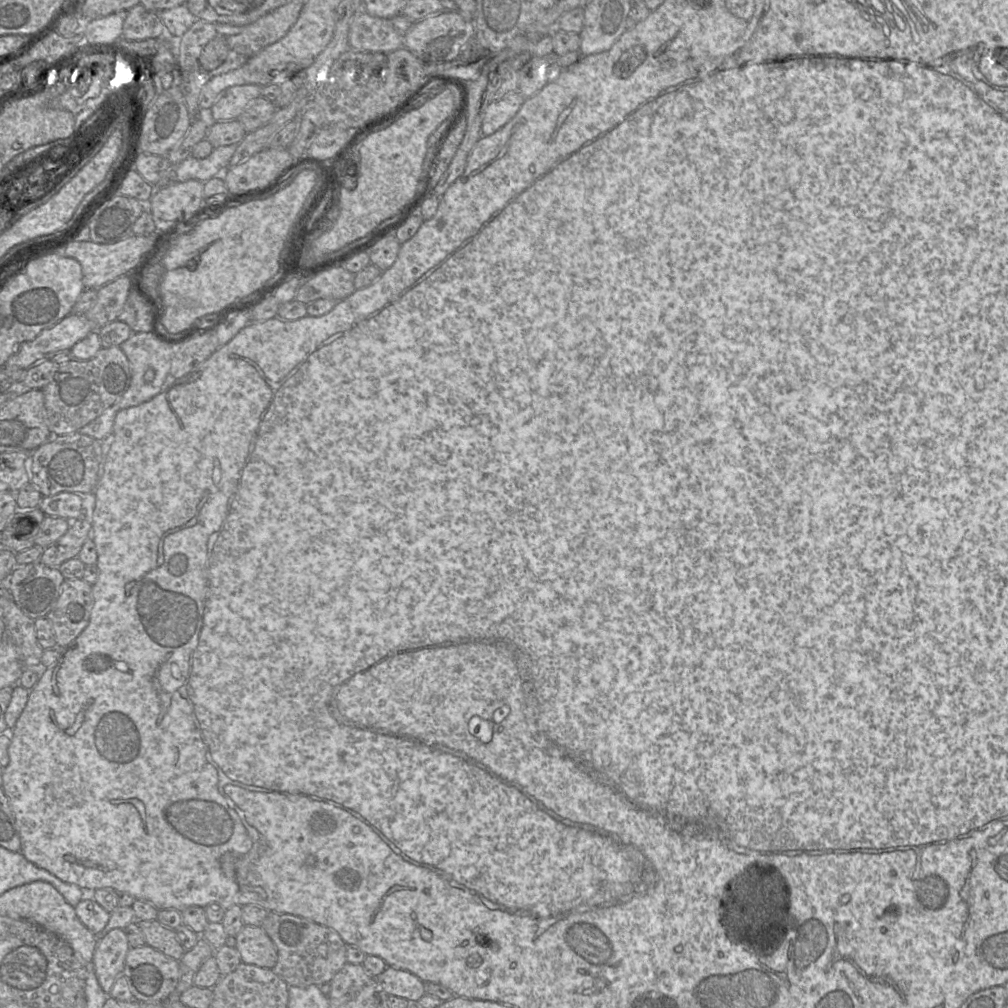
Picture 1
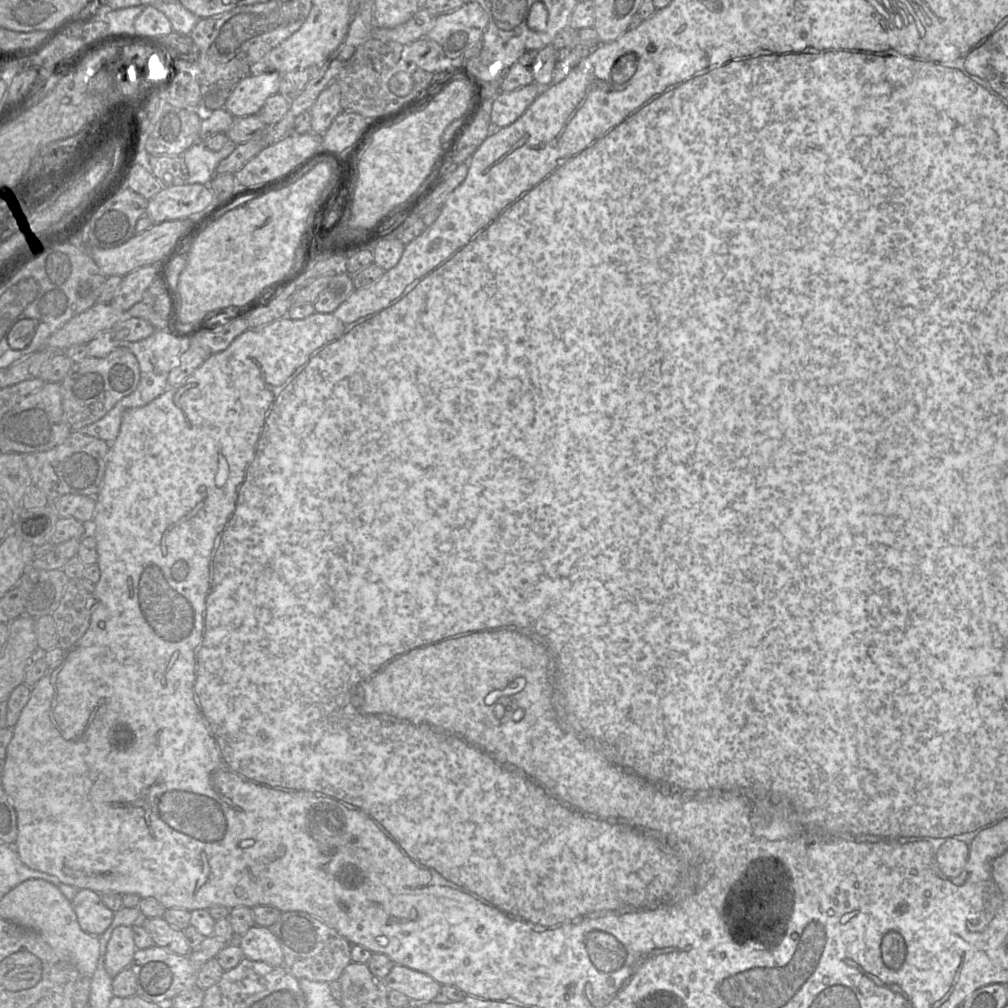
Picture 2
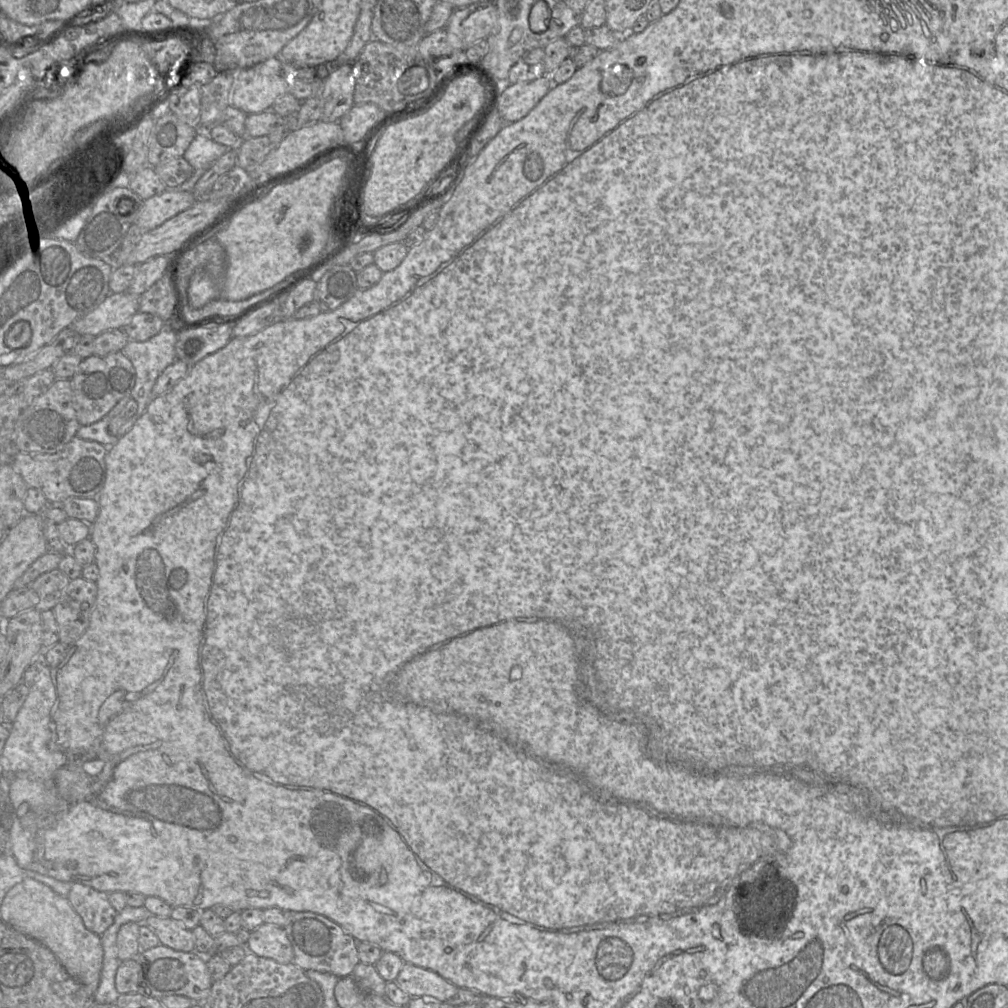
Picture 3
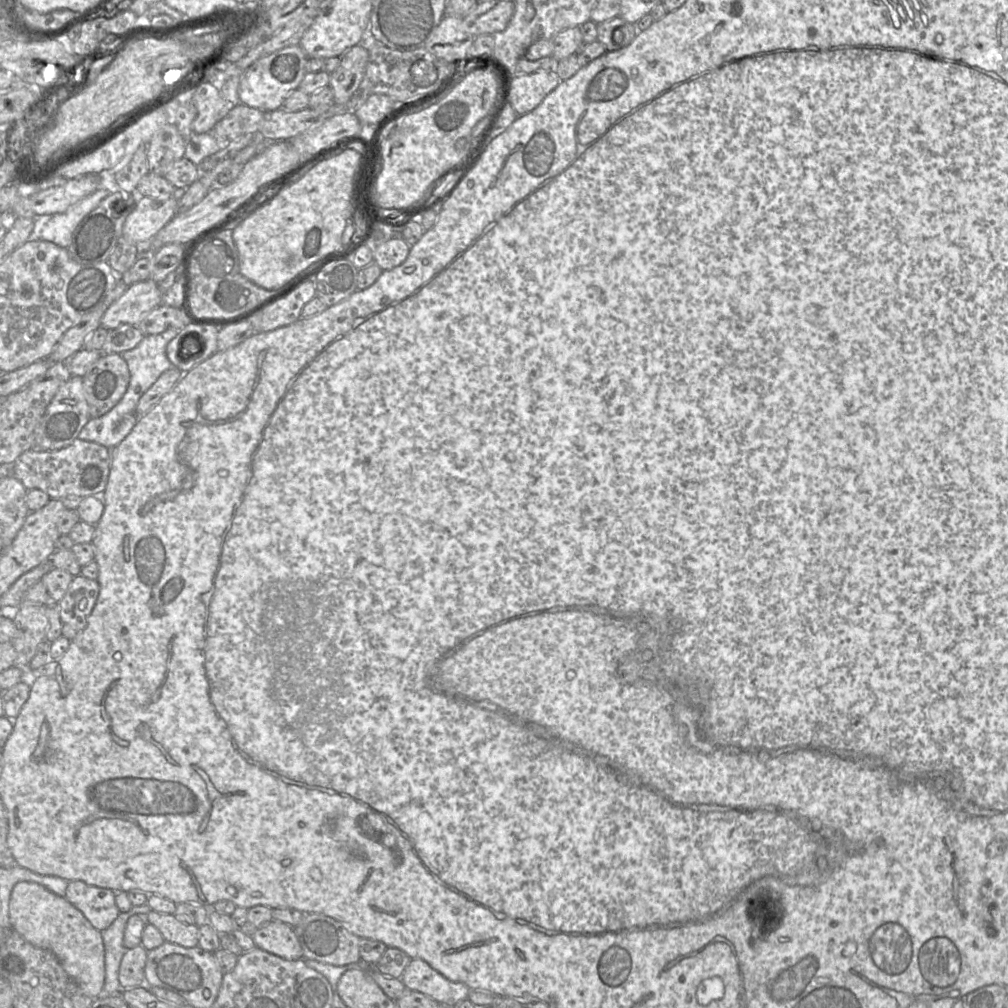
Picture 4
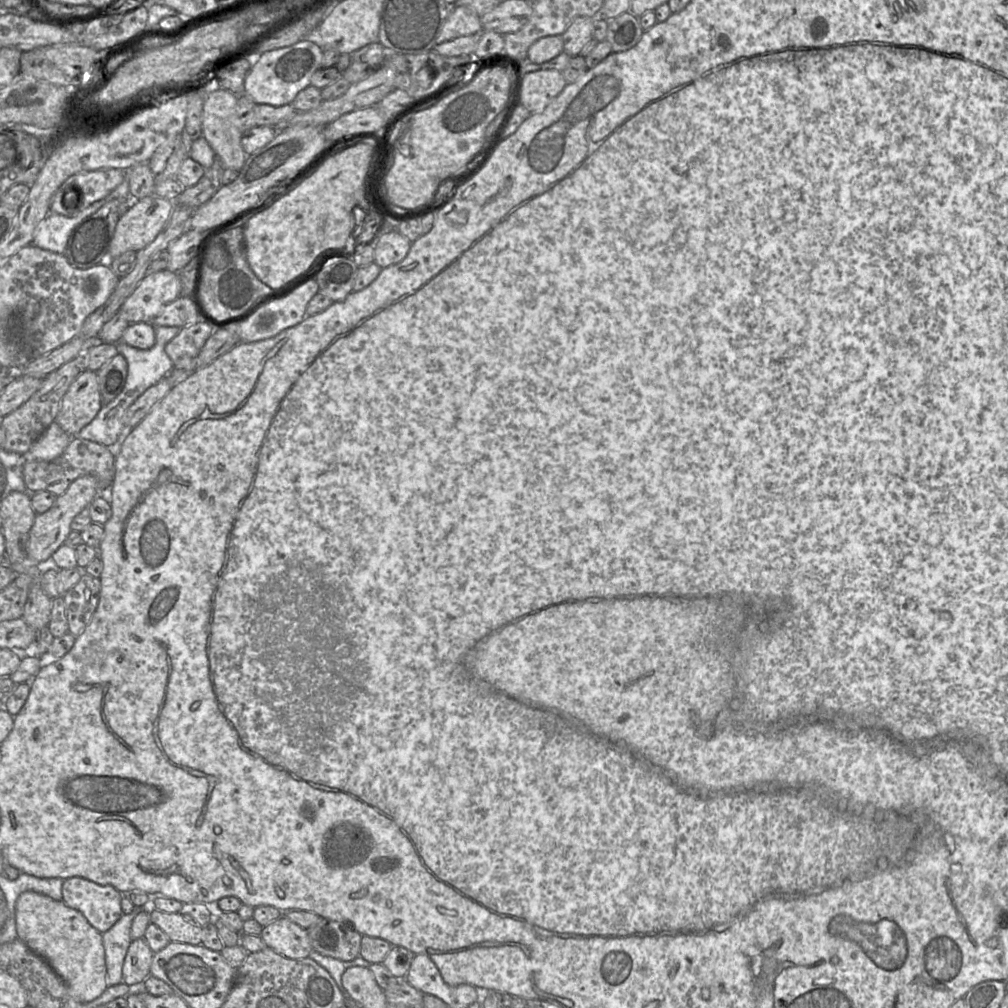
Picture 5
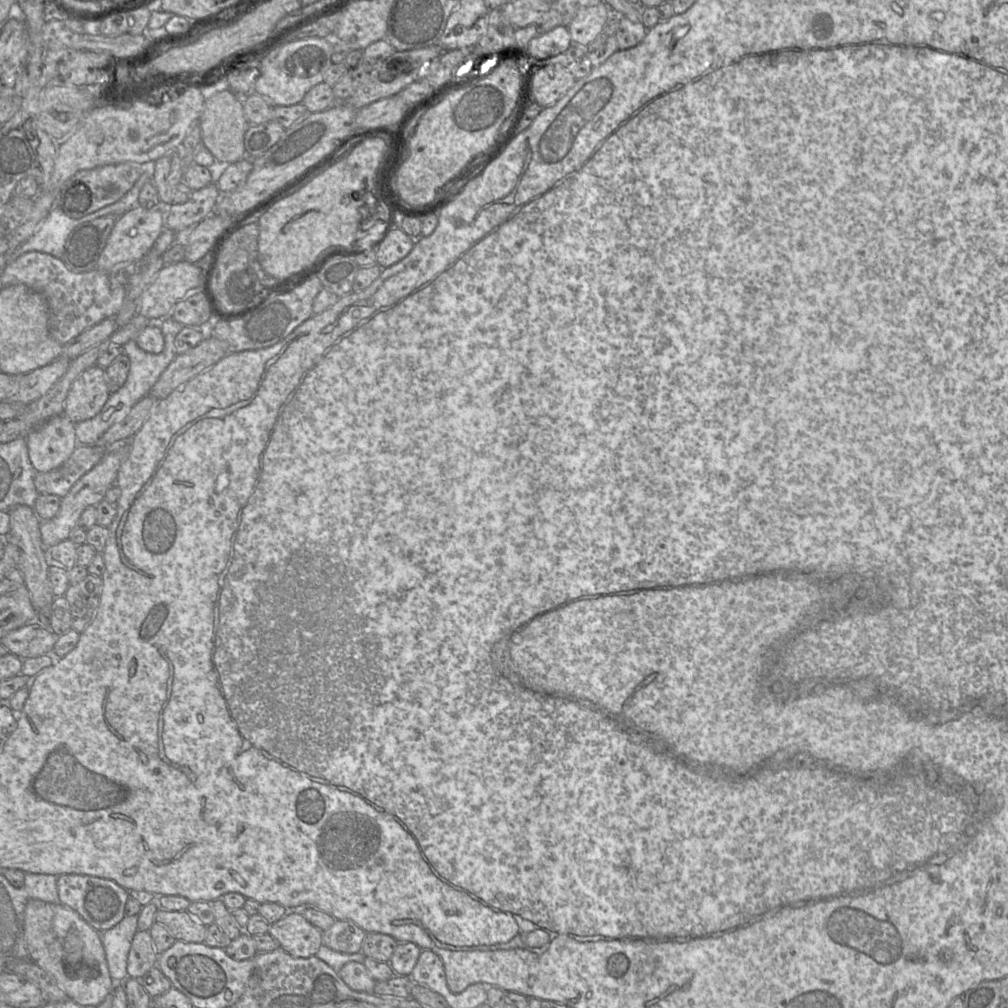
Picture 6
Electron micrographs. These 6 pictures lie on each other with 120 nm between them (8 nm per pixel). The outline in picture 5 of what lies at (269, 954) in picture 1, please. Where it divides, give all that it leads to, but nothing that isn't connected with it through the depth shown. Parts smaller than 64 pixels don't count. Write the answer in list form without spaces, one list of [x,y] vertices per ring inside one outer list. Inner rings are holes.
[[[284,915],[263,927],[260,937],[268,948],[290,959],[307,958],[313,949],[307,929]]]

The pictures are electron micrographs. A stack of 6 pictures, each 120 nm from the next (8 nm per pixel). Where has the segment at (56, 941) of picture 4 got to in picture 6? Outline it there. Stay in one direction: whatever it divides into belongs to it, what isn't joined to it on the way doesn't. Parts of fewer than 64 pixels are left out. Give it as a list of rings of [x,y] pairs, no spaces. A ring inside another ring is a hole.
[[[30,899],[25,906],[24,933],[29,959],[52,975],[77,1004],[99,1005],[114,989],[116,982],[108,969],[101,933],[75,910],[61,903]]]

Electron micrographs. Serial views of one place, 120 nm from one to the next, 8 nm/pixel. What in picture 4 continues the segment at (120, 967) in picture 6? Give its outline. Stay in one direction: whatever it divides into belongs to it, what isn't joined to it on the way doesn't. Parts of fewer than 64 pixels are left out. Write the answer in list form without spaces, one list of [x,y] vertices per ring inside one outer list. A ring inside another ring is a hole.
[[[147,903],[132,906],[128,912],[120,912],[115,921],[107,929],[101,931],[104,943],[105,983],[97,998],[120,994],[122,989],[119,982],[119,970],[122,958],[127,950],[124,946],[126,923],[131,916],[146,916],[150,911],[151,908]]]

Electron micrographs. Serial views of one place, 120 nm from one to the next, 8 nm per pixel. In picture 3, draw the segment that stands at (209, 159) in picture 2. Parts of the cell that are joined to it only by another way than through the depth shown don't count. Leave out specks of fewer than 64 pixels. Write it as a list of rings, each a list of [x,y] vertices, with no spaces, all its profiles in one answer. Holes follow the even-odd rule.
[[[196,128],[196,135],[185,150],[183,157],[193,168],[192,175],[182,184],[169,190],[192,191],[194,185],[208,167],[229,148],[211,139],[206,128]]]

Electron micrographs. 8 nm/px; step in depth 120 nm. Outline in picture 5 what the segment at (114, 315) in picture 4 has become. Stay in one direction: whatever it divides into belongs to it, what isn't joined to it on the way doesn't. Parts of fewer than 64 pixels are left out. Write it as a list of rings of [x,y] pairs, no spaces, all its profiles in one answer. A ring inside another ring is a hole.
[[[167,269],[147,274],[122,304],[119,313],[129,323],[151,323],[170,302],[180,296],[181,281]]]

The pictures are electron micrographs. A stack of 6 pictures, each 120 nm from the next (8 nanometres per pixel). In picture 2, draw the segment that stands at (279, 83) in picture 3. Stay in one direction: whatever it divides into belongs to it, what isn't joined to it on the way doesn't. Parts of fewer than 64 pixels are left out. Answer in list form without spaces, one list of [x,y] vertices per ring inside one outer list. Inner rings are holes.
[[[277,71],[250,73],[236,84],[223,108],[234,117],[256,115],[266,99],[278,93],[281,79]]]

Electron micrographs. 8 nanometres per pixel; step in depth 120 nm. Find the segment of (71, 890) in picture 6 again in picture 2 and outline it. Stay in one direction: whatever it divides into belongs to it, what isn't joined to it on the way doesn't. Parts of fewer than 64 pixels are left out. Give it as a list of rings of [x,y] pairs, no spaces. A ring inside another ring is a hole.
[[[79,889],[71,903],[81,929],[93,936],[100,937],[114,919],[115,912],[92,890]]]

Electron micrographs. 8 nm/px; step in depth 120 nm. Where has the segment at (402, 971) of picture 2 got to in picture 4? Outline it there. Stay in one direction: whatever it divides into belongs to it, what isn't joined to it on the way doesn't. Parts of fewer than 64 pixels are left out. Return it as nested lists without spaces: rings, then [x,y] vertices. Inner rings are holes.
[[[419,958],[410,959],[401,980],[409,990],[421,992],[437,1003],[449,1007],[454,1007],[468,998],[470,991],[464,983],[450,981]]]

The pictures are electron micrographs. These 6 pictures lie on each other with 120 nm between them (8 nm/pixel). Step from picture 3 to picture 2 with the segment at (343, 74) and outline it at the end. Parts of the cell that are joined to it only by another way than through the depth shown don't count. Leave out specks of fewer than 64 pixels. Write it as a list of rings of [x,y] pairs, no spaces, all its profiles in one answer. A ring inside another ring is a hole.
[[[337,82],[329,84],[317,97],[309,109],[311,132],[324,134],[334,118],[342,111],[341,91]]]

